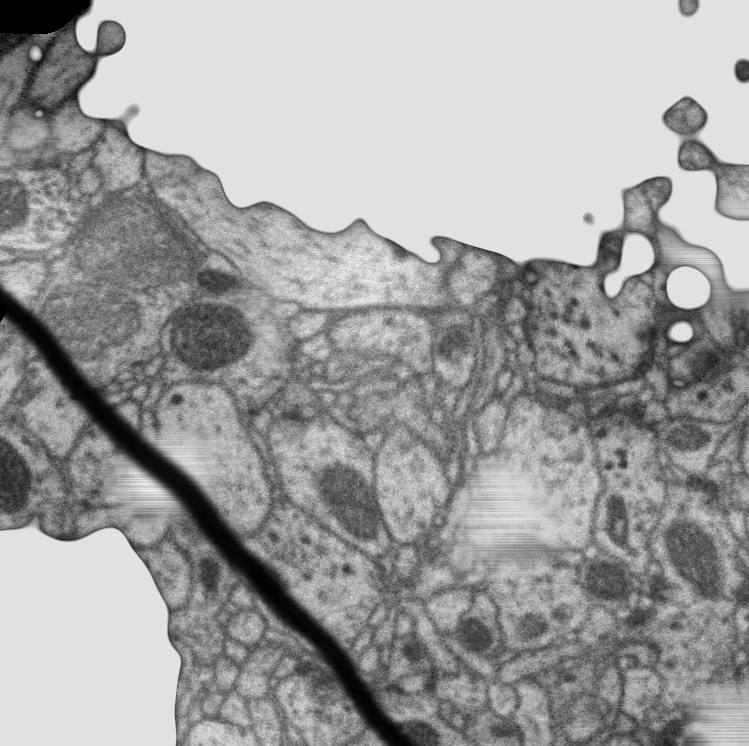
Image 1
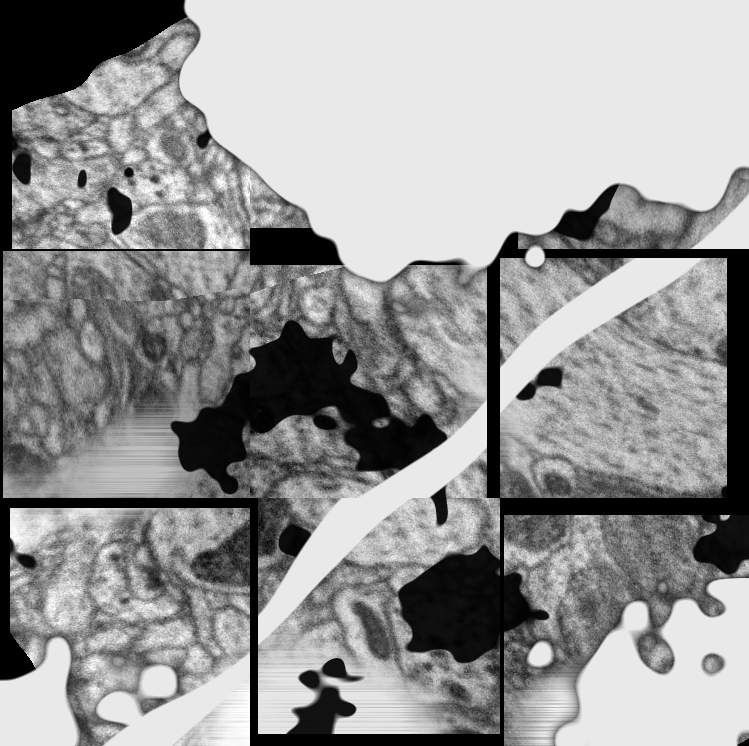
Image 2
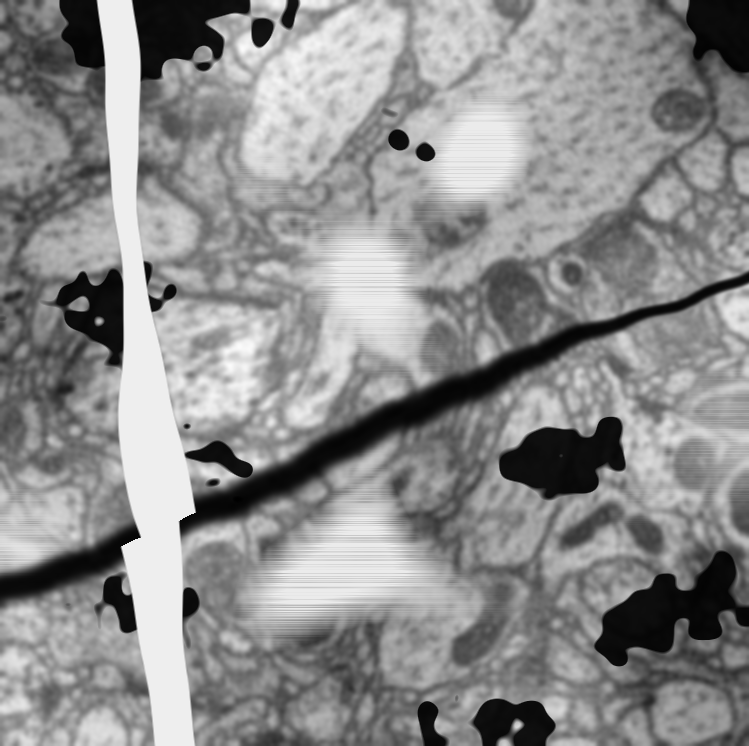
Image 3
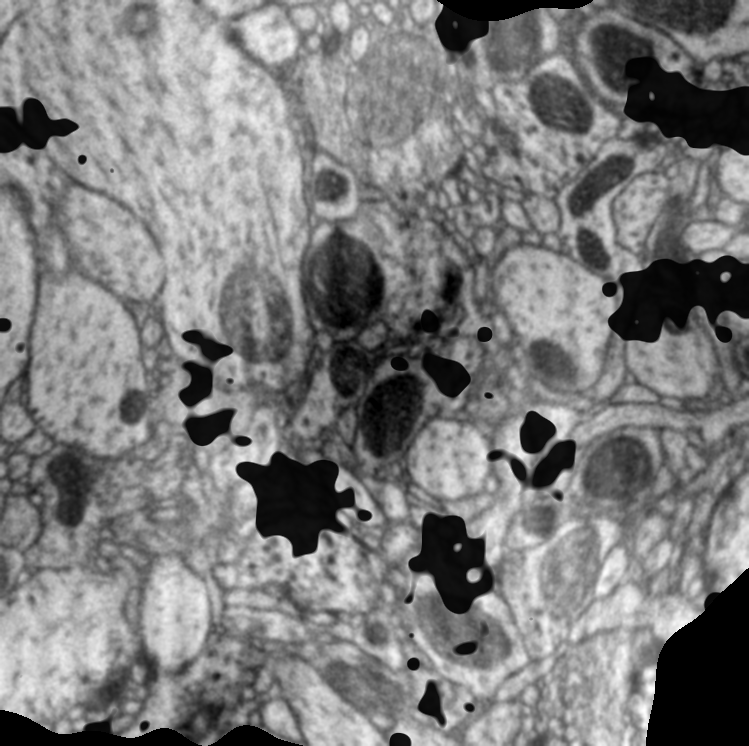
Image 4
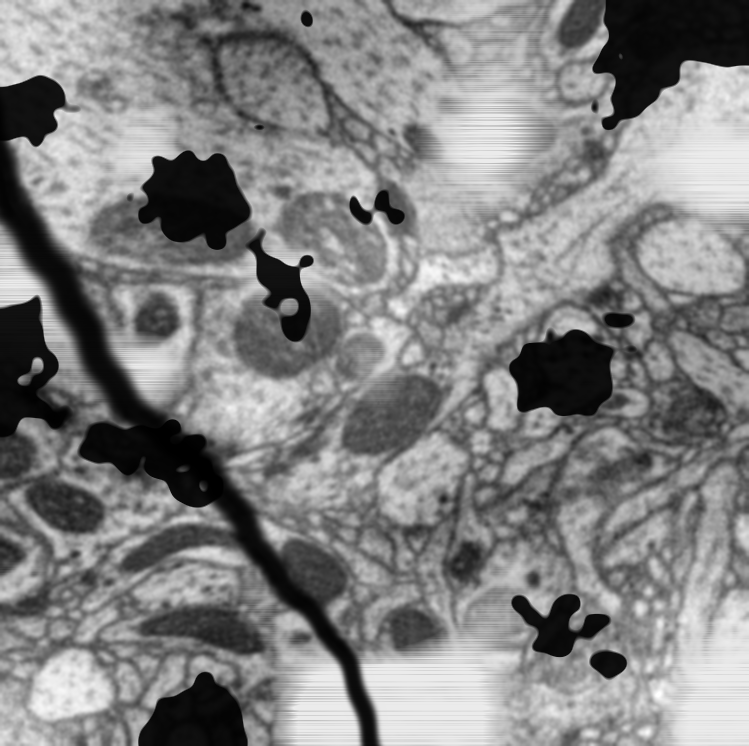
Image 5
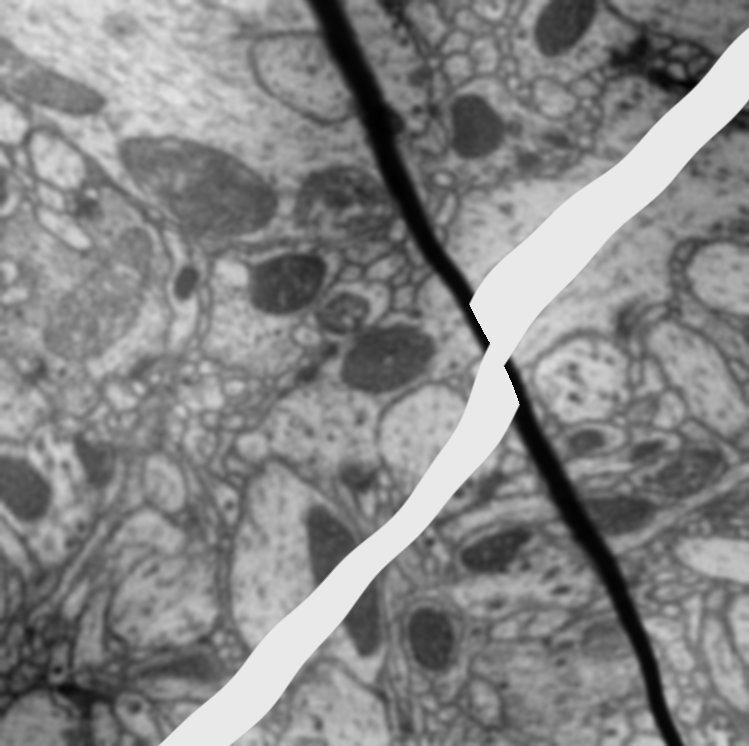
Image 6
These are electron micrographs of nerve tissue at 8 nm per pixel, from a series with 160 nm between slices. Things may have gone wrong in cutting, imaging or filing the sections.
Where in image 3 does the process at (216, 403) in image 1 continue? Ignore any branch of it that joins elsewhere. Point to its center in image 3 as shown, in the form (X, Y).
(505, 519)

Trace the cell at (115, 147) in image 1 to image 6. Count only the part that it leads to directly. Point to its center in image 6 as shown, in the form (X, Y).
(54, 160)

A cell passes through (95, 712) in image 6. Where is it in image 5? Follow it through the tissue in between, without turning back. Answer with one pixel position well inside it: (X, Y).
(129, 688)

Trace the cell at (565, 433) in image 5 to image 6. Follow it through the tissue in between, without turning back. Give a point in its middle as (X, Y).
(647, 444)

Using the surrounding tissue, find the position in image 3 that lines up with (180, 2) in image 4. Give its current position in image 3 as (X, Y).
(703, 138)

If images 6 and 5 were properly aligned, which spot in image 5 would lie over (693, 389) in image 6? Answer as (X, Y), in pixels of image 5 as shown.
(674, 355)

